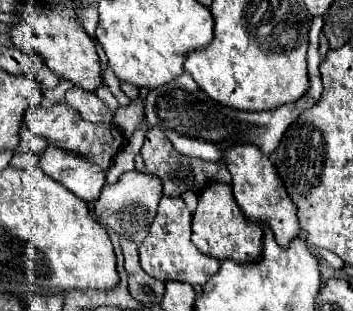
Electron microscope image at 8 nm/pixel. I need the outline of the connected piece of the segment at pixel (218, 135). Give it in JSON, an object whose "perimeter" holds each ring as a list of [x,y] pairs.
{"perimeter":[[[313,18],[311,22],[311,30],[309,30],[309,52],[307,52],[307,70],[309,70],[309,78],[311,78],[311,88],[307,90],[307,94],[293,102],[293,104],[285,104],[281,108],[269,110],[269,112],[237,112],[233,108],[225,108],[221,104],[217,104],[215,100],[211,100],[209,96],[205,96],[205,92],[195,84],[195,80],[185,74],[179,76],[177,80],[169,82],[167,86],[161,86],[153,92],[149,92],[147,100],[145,100],[145,112],[147,112],[147,122],[151,126],[159,126],[167,138],[171,140],[171,144],[175,146],[177,152],[185,154],[185,156],[195,156],[201,160],[209,160],[209,162],[219,162],[223,160],[225,150],[237,146],[237,144],[257,144],[261,148],[263,154],[271,154],[281,136],[285,134],[285,130],[289,128],[291,122],[295,122],[301,112],[309,110],[313,104],[317,104],[317,100],[323,94],[323,84],[321,84],[321,76],[319,76],[319,64],[321,64],[321,56],[317,52],[317,38],[321,34],[323,28],[323,18]]]}

